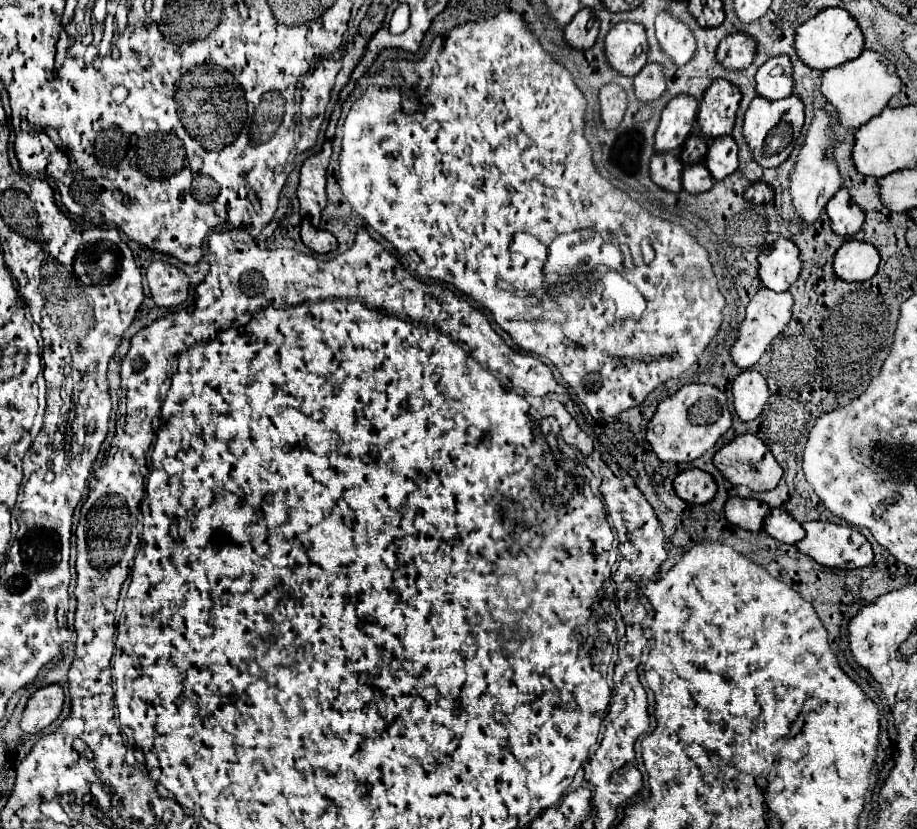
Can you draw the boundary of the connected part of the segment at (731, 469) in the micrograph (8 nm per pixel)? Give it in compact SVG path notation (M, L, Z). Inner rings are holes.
M738 435L734 437L728 445L724 445L716 455L714 455L714 465L716 469L732 483L732 485L746 485L750 491L762 493L762 491L772 491L780 477L782 477L782 467L774 459L772 451L766 447L764 441L760 441L756 435Z

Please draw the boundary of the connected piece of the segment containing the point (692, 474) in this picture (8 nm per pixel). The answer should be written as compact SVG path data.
M686 469L674 479L674 491L682 501L702 505L716 495L716 483L706 471Z

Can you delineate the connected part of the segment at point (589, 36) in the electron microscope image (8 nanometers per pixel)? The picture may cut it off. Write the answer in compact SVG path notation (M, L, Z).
M578 11L576 17L572 19L570 25L564 27L564 41L572 47L572 49L588 49L594 45L598 35L598 25L594 21L594 17L590 15L590 11Z

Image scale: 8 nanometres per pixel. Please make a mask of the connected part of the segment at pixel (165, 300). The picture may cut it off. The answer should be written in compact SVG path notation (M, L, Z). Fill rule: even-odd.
M154 261L148 271L148 285L158 307L178 307L188 297L188 277L170 263Z

